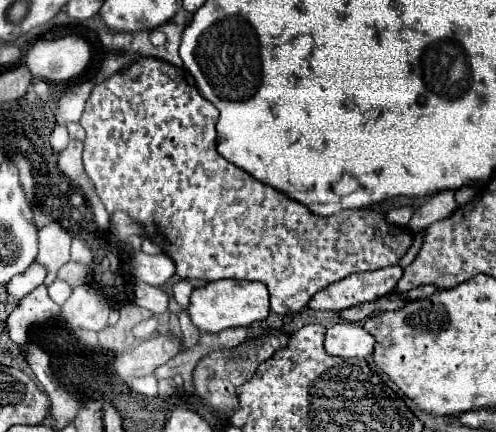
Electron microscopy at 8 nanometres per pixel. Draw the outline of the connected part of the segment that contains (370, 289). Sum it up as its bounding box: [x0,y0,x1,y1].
[309,266,403,310]

